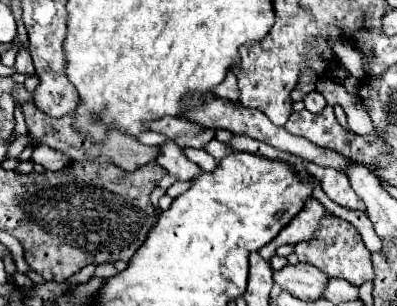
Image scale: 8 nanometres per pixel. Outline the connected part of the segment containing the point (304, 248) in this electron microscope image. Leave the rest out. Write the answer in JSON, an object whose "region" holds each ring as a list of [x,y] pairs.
{"region":[[[326,215],[326,219],[320,221],[320,227],[318,227],[314,239],[298,243],[294,247],[294,251],[302,263],[310,263],[310,265],[318,267],[320,271],[328,273],[330,277],[340,277],[340,279],[356,285],[356,287],[360,287],[366,281],[374,281],[372,261],[370,261],[368,249],[362,243],[358,229],[340,217]]]}

